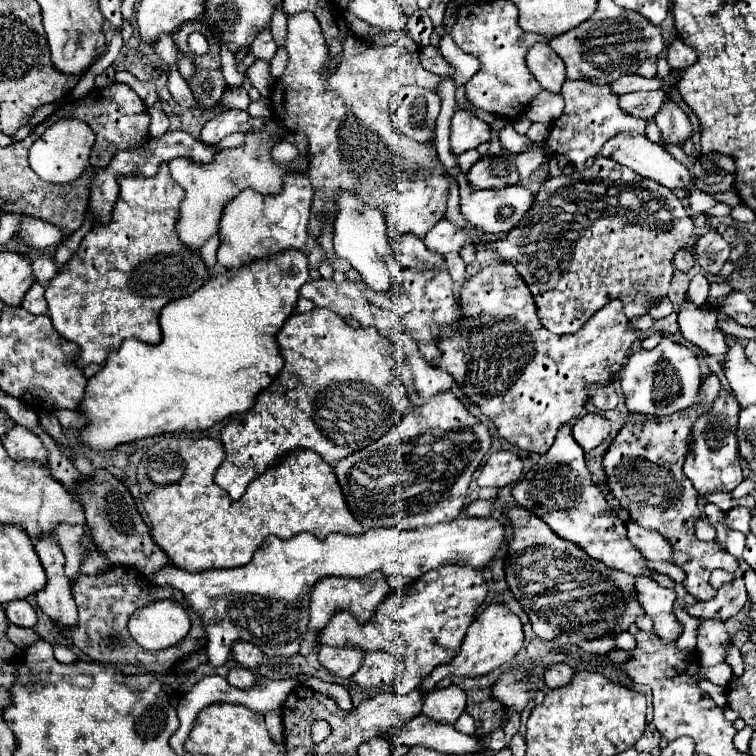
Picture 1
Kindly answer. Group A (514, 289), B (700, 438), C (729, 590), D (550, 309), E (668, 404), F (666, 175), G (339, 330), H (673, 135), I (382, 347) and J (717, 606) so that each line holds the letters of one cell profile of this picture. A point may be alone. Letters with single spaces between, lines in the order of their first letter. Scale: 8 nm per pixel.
A
B
C J
D
E
F
G I
H

